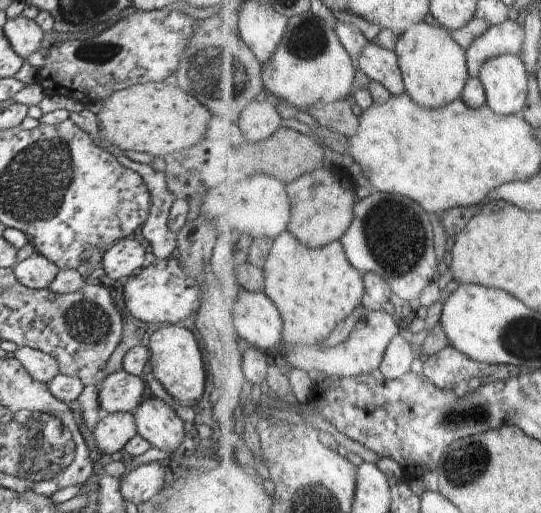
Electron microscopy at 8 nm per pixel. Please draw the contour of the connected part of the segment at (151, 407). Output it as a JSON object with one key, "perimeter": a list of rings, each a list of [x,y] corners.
{"perimeter":[[[160,393],[155,394],[155,397],[144,398],[130,413],[135,419],[137,433],[149,441],[152,447],[171,449],[172,455],[180,449],[186,431],[184,421],[168,403],[164,402]]]}

